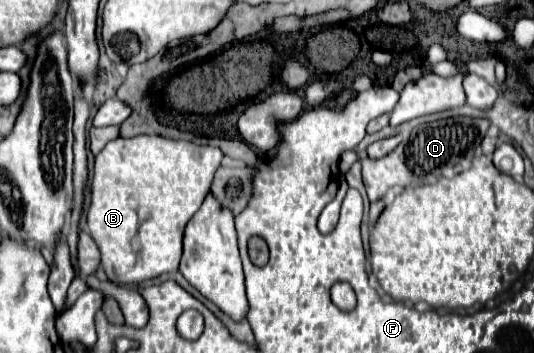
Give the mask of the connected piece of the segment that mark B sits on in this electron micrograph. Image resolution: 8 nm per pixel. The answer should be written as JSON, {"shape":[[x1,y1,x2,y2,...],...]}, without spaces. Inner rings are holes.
{"shape":[[163,136,117,138,95,156,87,224,101,250,101,266,105,268,111,282,139,284,161,274,177,272,183,254,183,230,191,216,201,208,207,192,211,192,211,180,221,166,221,160,223,152,215,146,201,146,187,140,169,140]]}

